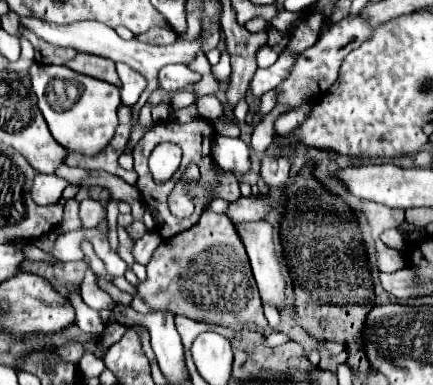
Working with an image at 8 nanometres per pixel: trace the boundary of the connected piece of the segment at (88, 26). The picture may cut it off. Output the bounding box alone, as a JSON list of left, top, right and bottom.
[19,18,201,128]

